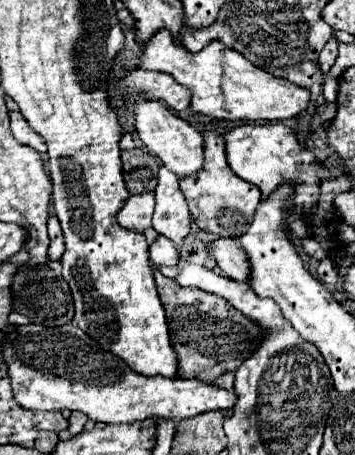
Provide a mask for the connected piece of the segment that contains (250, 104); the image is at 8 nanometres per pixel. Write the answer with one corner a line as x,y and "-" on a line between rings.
159,30
151,38
151,42
147,42
147,46
143,48
143,58
139,62
139,68
171,74
179,84
187,86
193,92
191,108
199,114
217,120
279,122
295,118
309,108
307,88
271,76
269,72
253,66
239,52
219,42
211,42
201,52
191,54
183,46
179,46
179,42
175,42
167,30

